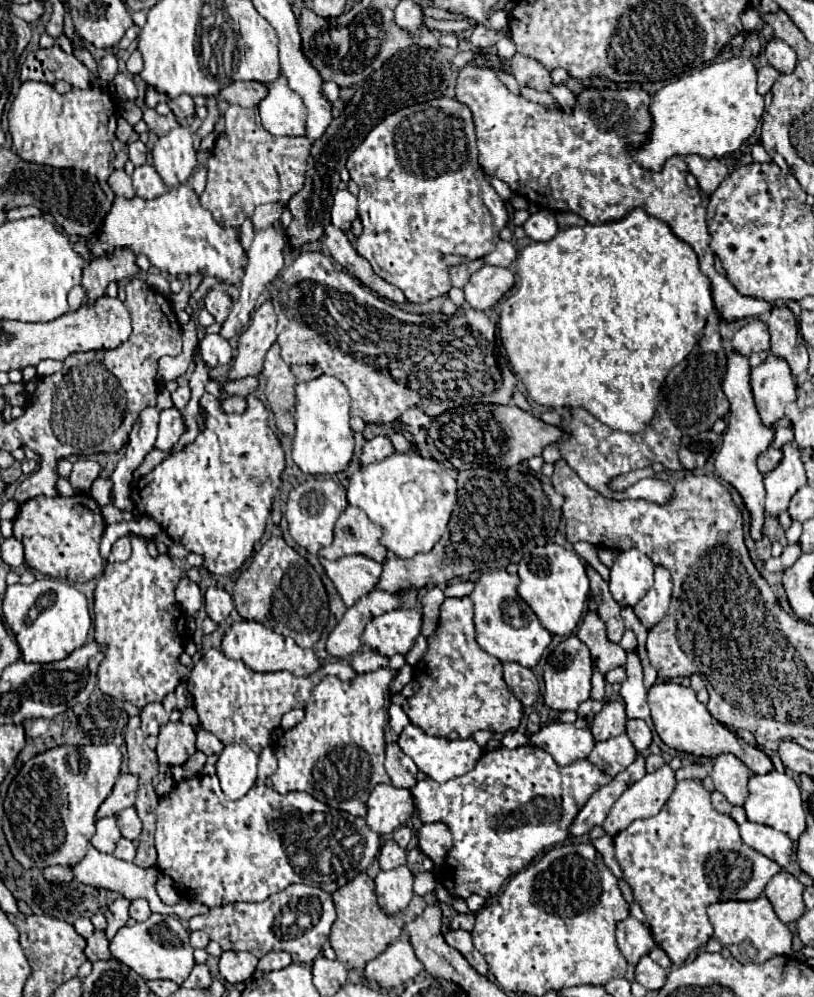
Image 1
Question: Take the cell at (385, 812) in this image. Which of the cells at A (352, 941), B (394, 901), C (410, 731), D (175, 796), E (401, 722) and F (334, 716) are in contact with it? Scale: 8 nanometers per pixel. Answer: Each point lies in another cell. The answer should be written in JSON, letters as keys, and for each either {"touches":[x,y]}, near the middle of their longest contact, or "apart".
{"A":"apart","B":"apart","C":"apart","D":{"touches":[370,828]},"E":"apart","F":{"touches":[369,794]}}

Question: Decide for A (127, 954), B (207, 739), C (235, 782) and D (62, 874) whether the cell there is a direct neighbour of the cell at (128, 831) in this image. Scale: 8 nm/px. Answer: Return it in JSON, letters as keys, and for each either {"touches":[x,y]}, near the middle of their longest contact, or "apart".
{"A":"apart","B":"apart","C":"apart","D":"apart"}

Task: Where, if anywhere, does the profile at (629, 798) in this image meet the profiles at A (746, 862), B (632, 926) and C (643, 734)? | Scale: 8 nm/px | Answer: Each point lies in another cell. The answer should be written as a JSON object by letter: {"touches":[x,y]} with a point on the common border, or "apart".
{"A":{"touches":[649,816]},"B":"apart","C":"apart"}

